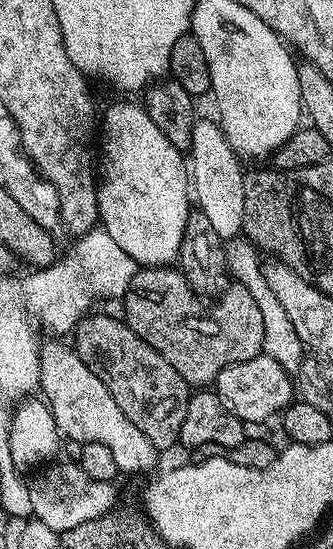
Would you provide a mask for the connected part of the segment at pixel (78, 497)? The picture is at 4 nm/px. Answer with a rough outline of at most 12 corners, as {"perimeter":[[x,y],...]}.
{"perimeter":[[78,462],[44,466],[30,514],[62,533],[116,506],[116,484]]}

